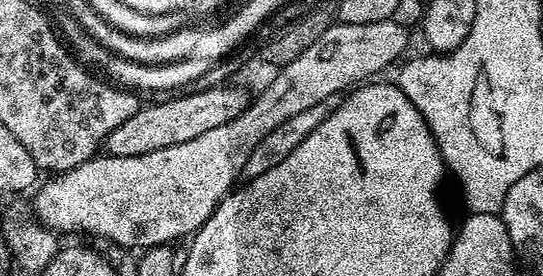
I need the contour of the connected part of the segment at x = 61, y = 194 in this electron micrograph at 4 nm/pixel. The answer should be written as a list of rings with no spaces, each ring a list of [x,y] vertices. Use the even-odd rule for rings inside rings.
[[[390,17],[373,24],[333,24],[321,36],[317,36],[317,40],[313,40],[313,44],[309,44],[309,48],[305,48],[297,60],[279,67],[273,82],[248,101],[241,116],[233,116],[233,120],[218,128],[204,132],[193,140],[185,140],[185,144],[173,144],[169,148],[157,148],[157,152],[145,152],[137,156],[96,156],[77,168],[56,173],[52,182],[45,183],[43,187],[40,185],[34,191],[34,217],[50,230],[80,230],[83,234],[108,238],[119,246],[146,248],[174,243],[174,238],[186,239],[201,229],[205,220],[209,220],[211,213],[219,207],[220,200],[231,193],[243,174],[245,160],[249,160],[253,148],[257,148],[257,144],[261,144],[261,140],[265,140],[265,136],[269,136],[277,124],[285,124],[285,120],[297,116],[297,112],[305,112],[305,108],[313,108],[313,104],[321,104],[326,98],[335,98],[348,88],[374,79],[378,75],[375,73],[386,66],[394,67],[407,50],[407,34],[408,27],[397,24]]]

